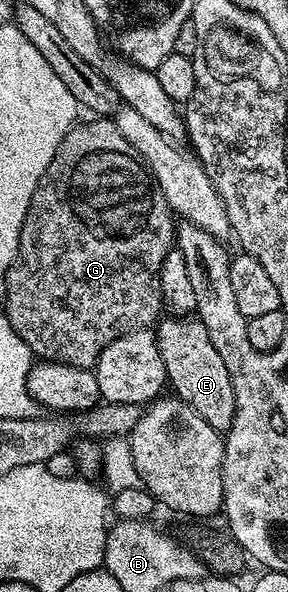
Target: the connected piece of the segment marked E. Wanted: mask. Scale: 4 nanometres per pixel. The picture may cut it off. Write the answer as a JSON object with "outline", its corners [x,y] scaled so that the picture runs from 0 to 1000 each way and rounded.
{"outline":[[[604,530],[576,537],[549,542],[538,569],[559,591],[559,611],[573,611],[583,650],[597,657],[608,654],[604,667],[684,693],[684,699],[698,699],[698,706],[712,706],[740,726],[785,733],[816,704],[816,667],[774,601],[753,598],[712,551],[684,537]]]}

